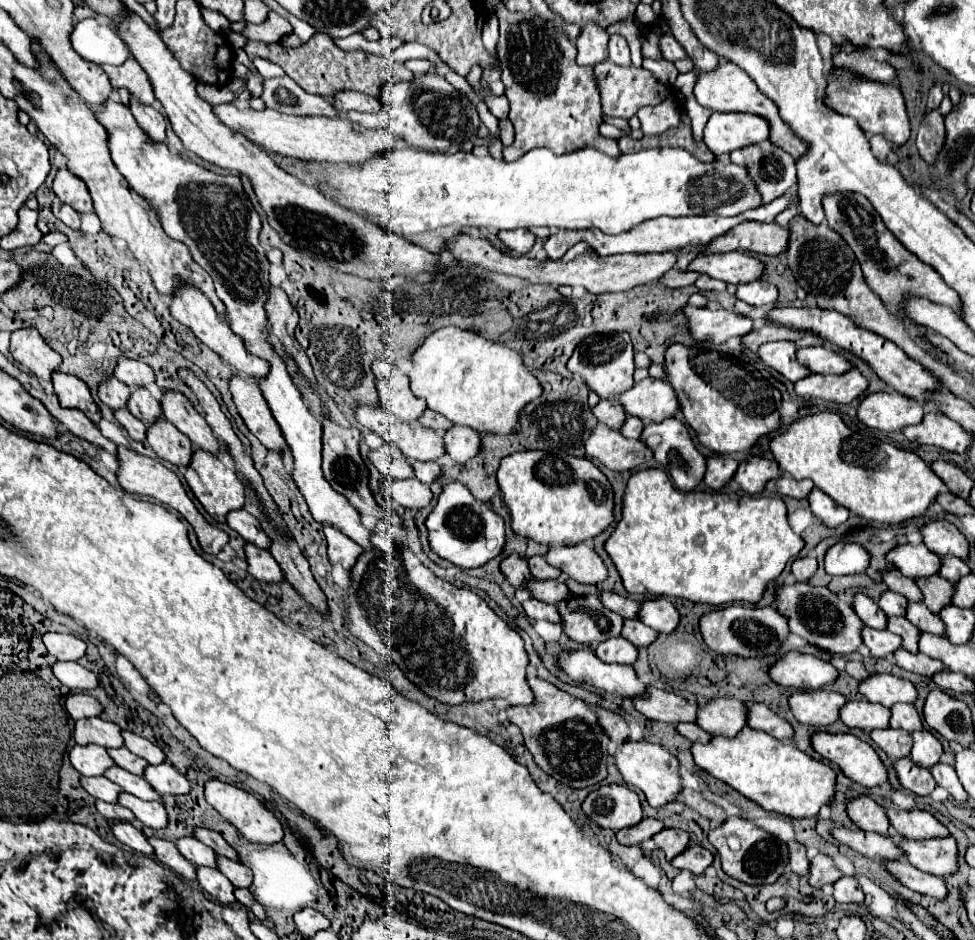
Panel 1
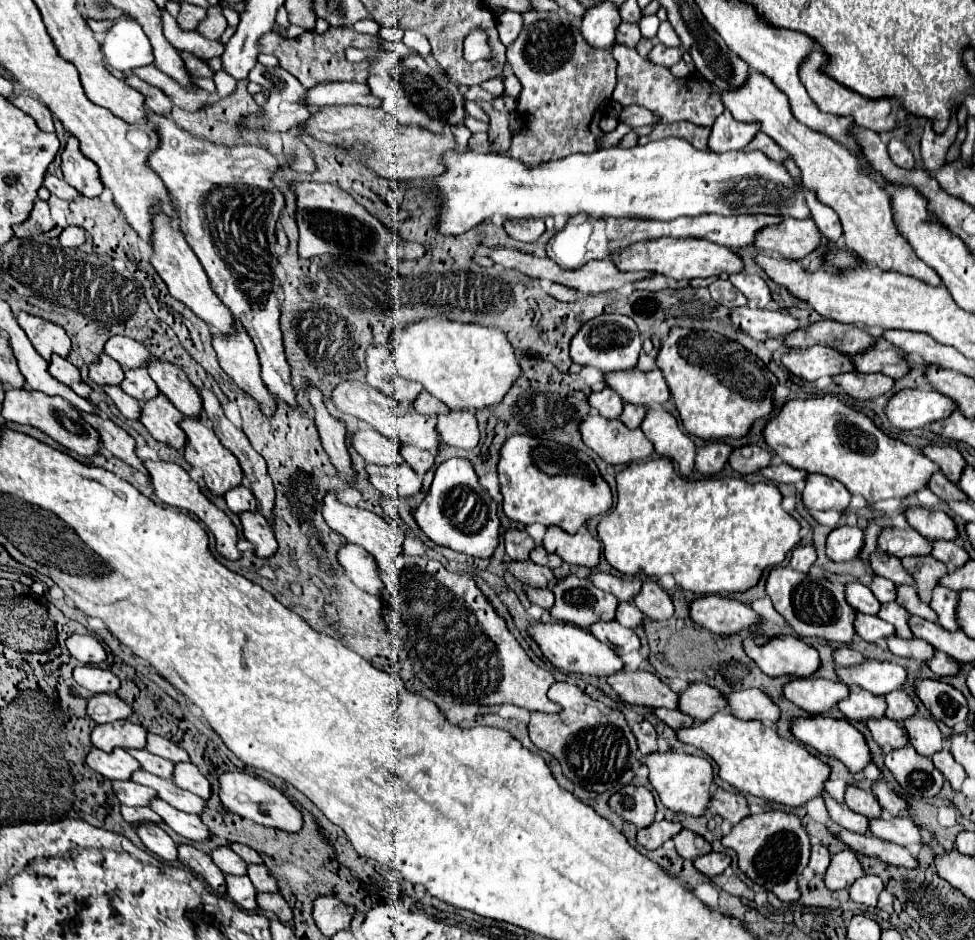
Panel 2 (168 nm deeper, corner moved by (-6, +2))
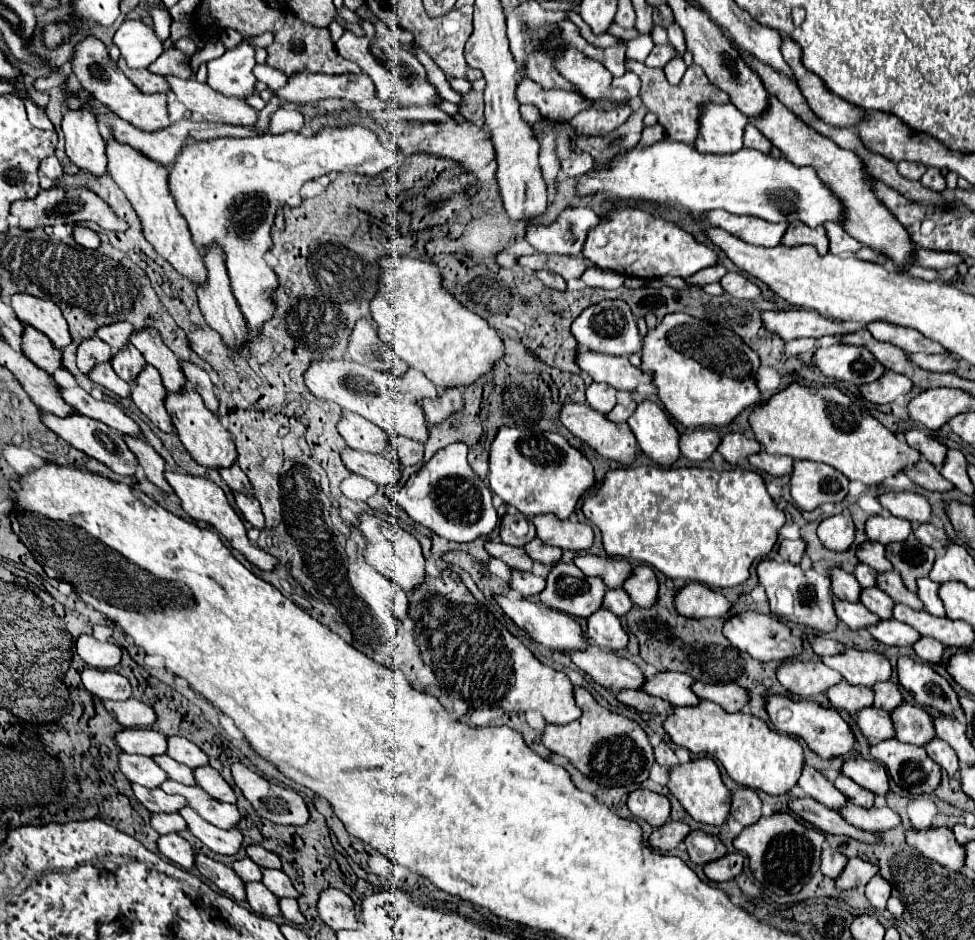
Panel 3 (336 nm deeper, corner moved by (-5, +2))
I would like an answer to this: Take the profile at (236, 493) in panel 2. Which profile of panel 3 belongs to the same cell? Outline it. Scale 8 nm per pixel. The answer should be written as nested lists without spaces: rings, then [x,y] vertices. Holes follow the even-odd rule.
[[[232,464],[230,468],[222,468],[220,476],[224,478],[224,482],[230,486],[232,492],[242,492],[246,496],[252,496],[252,486],[250,480],[246,478],[246,474],[240,470],[238,464]]]

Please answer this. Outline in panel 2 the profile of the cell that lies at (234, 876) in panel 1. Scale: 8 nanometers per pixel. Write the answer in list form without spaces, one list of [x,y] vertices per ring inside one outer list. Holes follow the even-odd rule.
[[[249,864],[249,878],[255,884],[257,890],[261,892],[279,892],[279,884],[275,880],[275,876],[271,874],[271,870],[267,870],[265,864],[257,866],[257,864]]]

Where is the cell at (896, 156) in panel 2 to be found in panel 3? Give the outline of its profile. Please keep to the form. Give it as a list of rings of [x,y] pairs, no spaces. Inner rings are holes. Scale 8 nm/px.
[[[898,162],[898,172],[900,172],[904,178],[920,180],[922,174],[926,172],[926,166],[922,166],[922,164],[918,164],[918,162]]]

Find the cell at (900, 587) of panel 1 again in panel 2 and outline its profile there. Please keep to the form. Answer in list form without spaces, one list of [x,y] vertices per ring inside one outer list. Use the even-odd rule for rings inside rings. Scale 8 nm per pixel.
[[[875,550],[871,556],[871,570],[877,574],[877,576],[883,576],[883,578],[889,578],[893,580],[897,586],[901,584],[913,584],[911,582],[911,576],[907,574],[907,570],[901,566],[901,560],[897,556],[891,556],[891,554],[883,554],[881,550]]]

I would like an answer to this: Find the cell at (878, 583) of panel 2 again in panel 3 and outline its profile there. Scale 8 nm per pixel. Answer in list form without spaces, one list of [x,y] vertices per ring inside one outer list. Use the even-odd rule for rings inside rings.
[[[858,564],[856,570],[854,570],[854,576],[856,576],[856,580],[860,582],[862,588],[874,588],[874,586],[876,586],[878,572],[872,570],[872,568],[866,566],[866,564]]]

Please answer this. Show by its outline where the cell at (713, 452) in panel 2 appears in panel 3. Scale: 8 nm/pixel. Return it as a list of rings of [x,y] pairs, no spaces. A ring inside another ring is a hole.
[[[704,428],[704,430],[694,430],[690,434],[682,434],[680,450],[682,450],[682,456],[686,456],[688,460],[704,462],[714,454],[714,450],[720,446],[720,442],[722,442],[722,438],[716,430]]]

